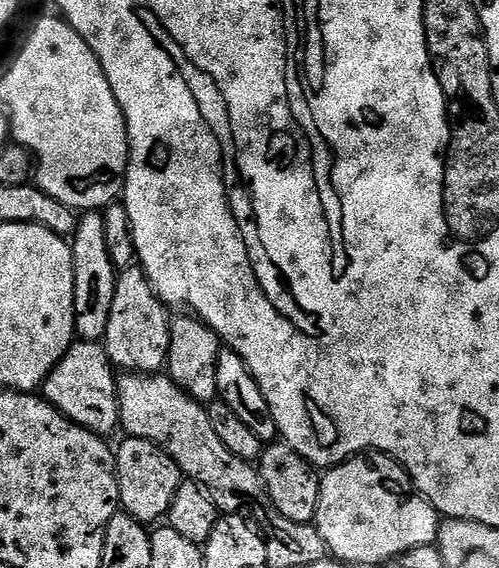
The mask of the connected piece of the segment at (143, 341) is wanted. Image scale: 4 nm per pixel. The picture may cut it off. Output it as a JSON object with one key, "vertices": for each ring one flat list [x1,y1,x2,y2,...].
{"vertices":[[141,267,123,269,118,273,116,295,112,298,112,319,104,338,106,354,115,370,126,373,158,375,166,369,170,346,171,314,150,286]]}

